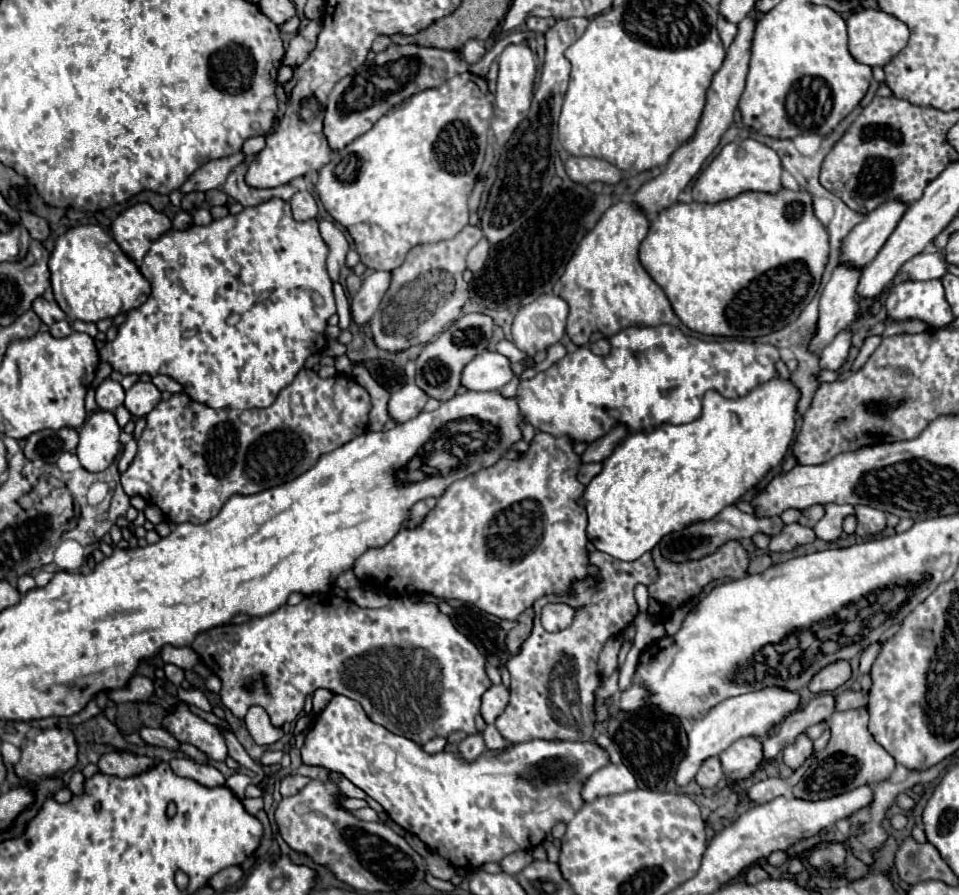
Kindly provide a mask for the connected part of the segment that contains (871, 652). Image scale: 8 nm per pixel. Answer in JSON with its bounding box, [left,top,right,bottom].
[860,643,880,671]

